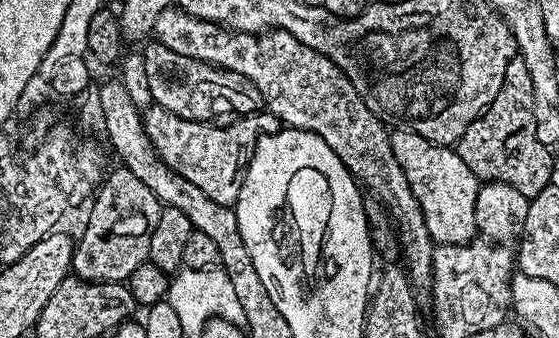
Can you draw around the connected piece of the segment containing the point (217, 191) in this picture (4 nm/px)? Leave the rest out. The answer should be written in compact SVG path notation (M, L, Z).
M152 105L143 115L143 129L165 165L185 177L185 181L193 181L193 185L197 185L201 193L213 197L213 201L234 207L243 184L243 173L253 157L255 146L262 135L272 135L281 130L281 124L279 118L266 109L260 109L254 115L232 118L226 125L216 125L214 122L183 119L172 111Z

